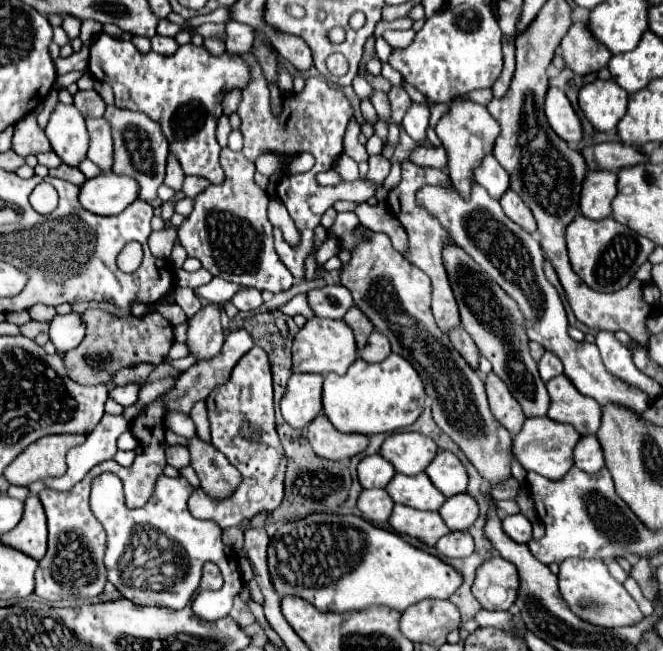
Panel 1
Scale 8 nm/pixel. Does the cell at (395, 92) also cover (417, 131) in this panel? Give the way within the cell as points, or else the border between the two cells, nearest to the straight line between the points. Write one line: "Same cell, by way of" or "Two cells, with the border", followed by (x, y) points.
Two cells, with the border (401, 123), (402, 119), (404, 118), (404, 115), (406, 114), (406, 111), (408, 111), (409, 109), (409, 104), (412, 104), (413, 102)

